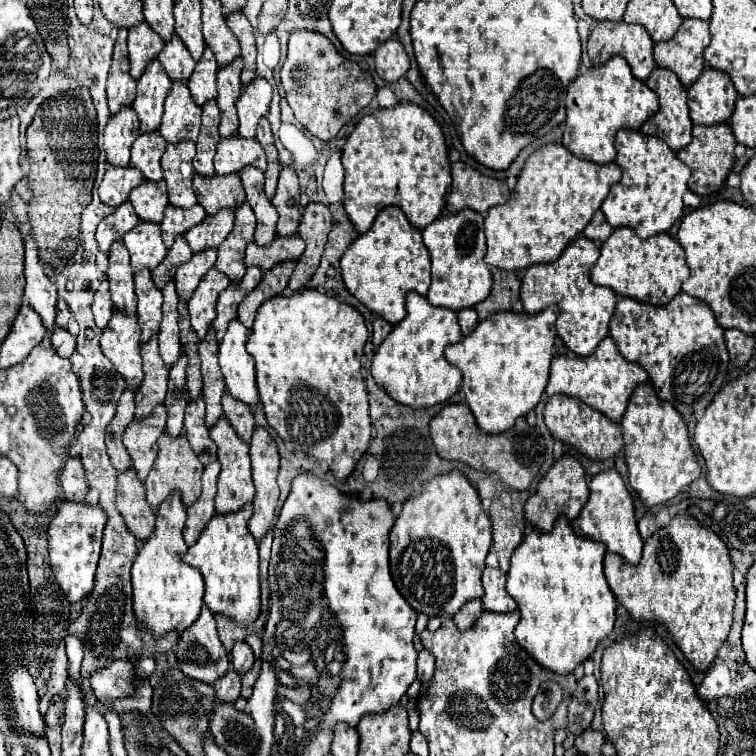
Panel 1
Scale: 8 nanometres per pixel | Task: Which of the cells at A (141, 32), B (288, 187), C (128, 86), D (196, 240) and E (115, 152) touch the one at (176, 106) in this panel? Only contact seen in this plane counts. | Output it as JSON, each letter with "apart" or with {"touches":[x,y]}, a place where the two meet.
{"A":"apart","B":"apart","C":"apart","D":"apart","E":"apart"}

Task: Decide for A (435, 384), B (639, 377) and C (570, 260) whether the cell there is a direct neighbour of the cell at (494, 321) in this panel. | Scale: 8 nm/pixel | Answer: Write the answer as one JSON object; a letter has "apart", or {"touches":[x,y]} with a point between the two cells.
{"A":{"touches":[452,363]},"B":{"touches":[549,373]},"C":{"touches":[543,309]}}

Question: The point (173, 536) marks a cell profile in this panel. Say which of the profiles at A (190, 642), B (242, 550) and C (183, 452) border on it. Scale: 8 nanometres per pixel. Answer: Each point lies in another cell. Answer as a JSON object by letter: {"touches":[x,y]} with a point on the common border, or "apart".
{"A":{"touches":[194,620]},"B":{"touches":[200,573]},"C":{"touches":[169,493]}}

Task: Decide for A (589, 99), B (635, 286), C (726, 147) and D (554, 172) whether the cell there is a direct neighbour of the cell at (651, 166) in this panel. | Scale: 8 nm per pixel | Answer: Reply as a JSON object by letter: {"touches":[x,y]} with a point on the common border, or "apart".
{"A":{"touches":[615,138]},"B":{"touches":[638,235]},"C":{"touches":[688,167]},"D":{"touches":[612,184]}}

